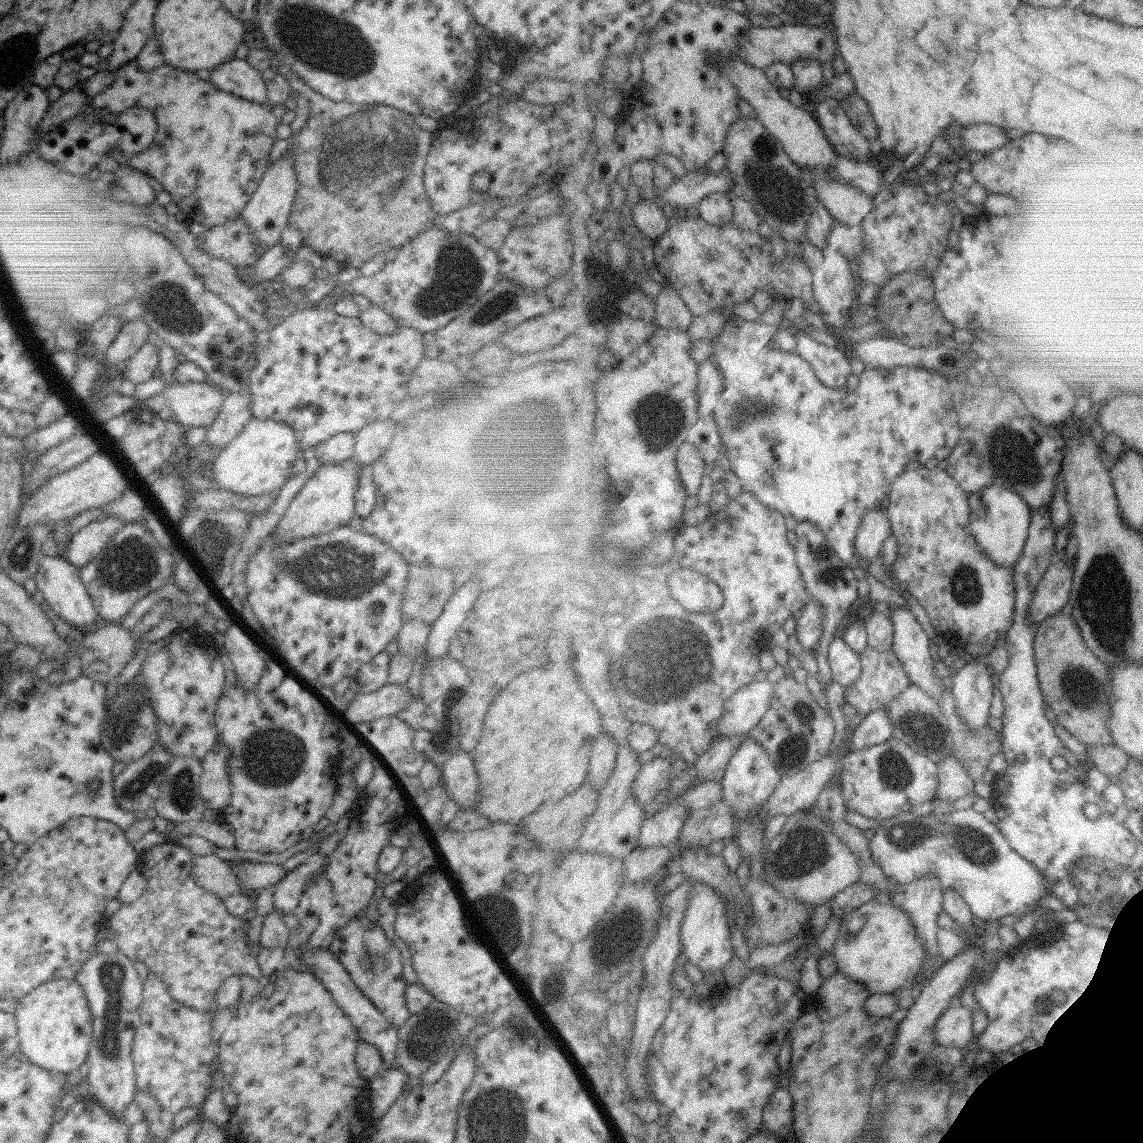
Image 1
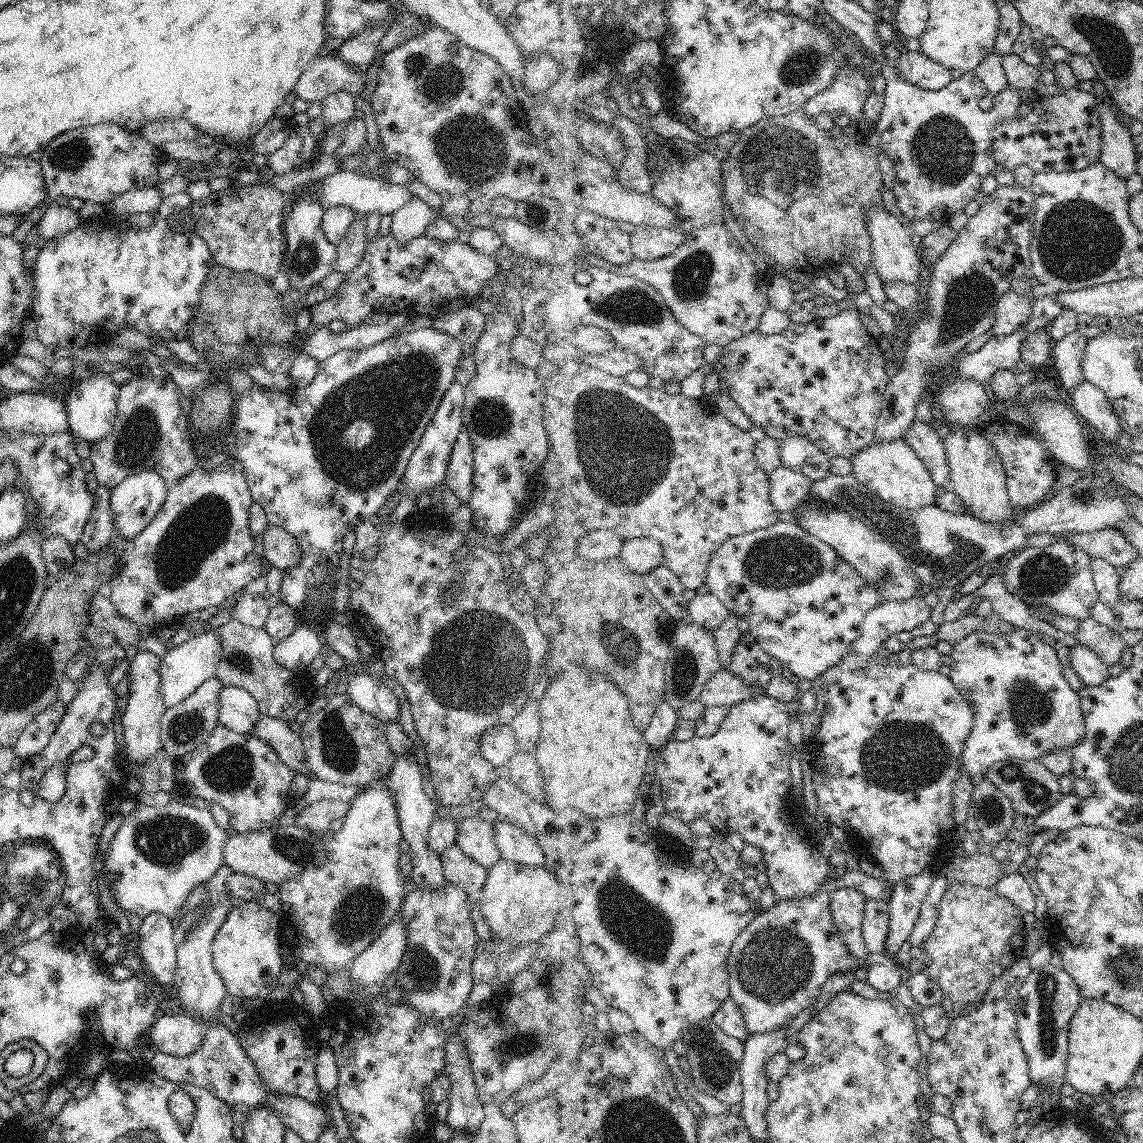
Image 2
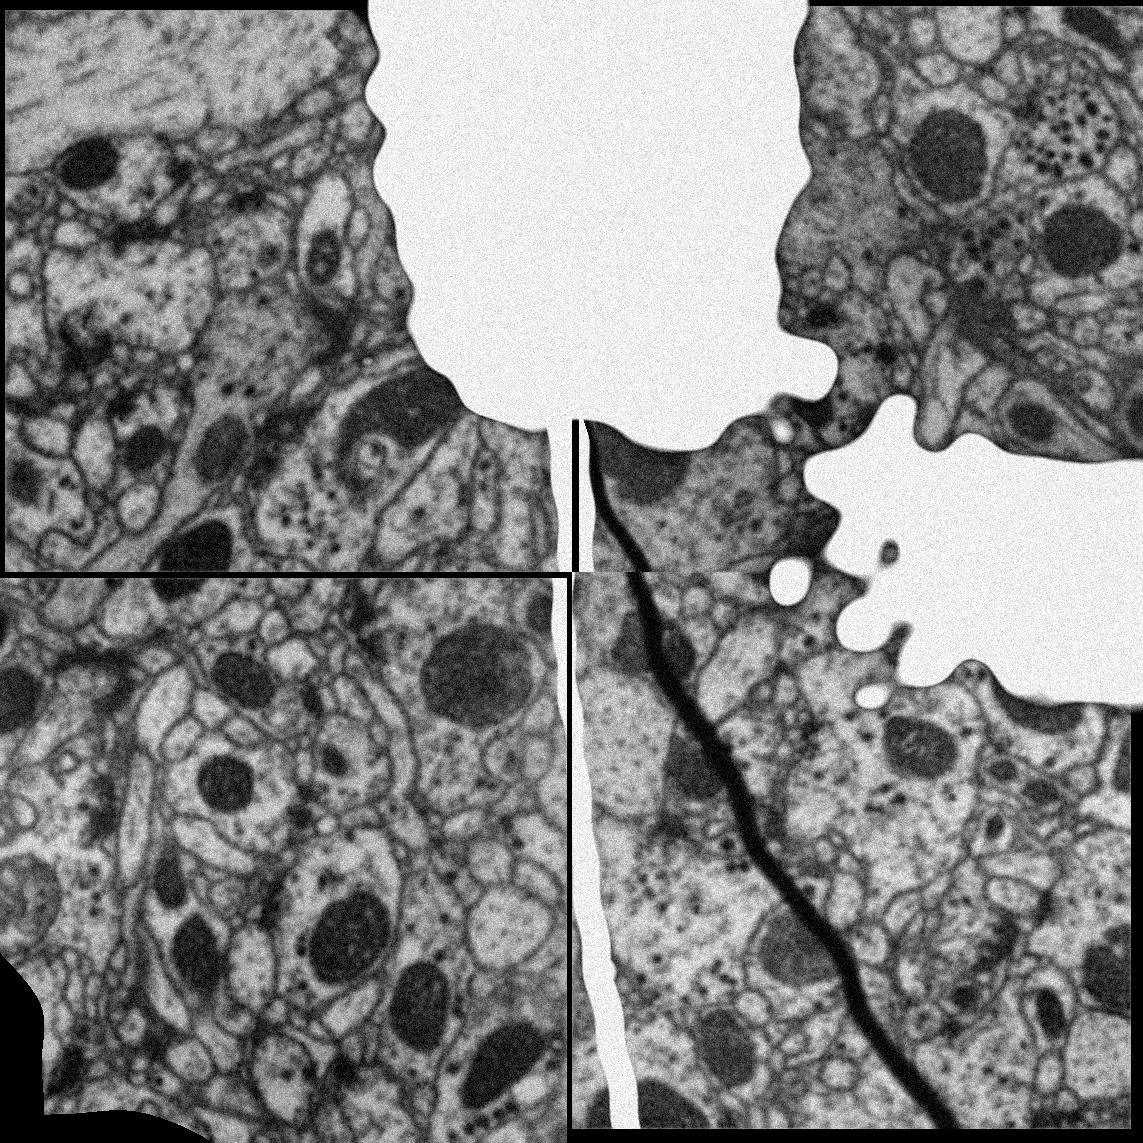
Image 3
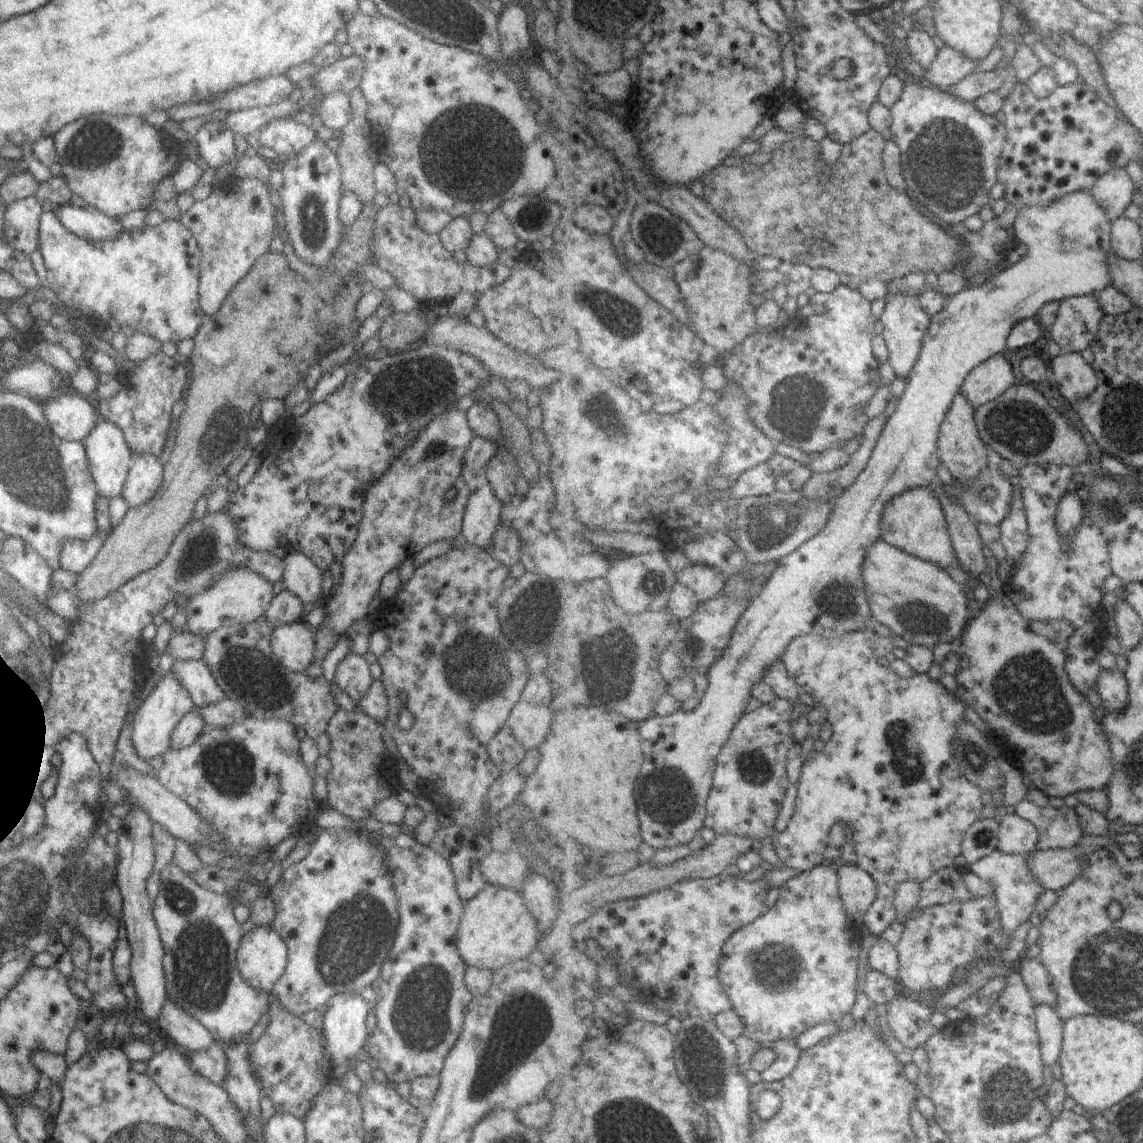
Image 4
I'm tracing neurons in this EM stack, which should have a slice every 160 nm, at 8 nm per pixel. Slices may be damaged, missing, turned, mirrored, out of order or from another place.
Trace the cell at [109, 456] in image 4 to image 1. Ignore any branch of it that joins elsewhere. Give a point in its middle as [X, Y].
[1039, 385]

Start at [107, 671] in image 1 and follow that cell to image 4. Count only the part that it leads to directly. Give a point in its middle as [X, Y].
[1113, 687]

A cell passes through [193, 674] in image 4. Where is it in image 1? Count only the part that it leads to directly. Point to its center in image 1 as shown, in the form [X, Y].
[877, 727]

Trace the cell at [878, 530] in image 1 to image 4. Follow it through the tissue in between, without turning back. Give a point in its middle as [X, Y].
[301, 576]

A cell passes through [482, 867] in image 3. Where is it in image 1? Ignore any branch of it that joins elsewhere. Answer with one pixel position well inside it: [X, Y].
[665, 828]

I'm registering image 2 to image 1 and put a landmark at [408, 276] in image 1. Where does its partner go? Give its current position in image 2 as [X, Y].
[739, 286]

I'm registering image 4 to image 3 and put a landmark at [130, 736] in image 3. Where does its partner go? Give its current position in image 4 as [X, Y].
[136, 721]

